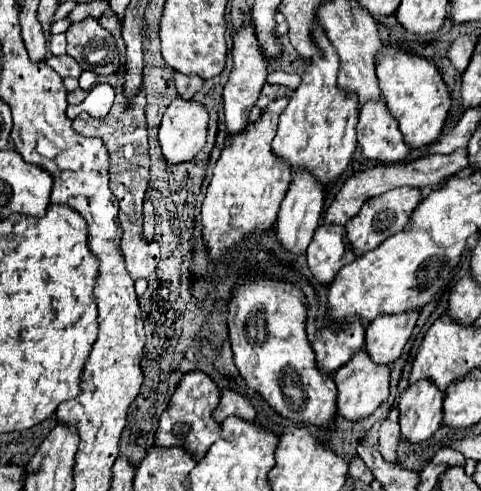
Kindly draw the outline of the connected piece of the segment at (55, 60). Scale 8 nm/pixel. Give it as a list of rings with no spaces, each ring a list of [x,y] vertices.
[[[61,55],[61,57],[49,57],[47,59],[47,65],[55,71],[55,73],[59,73],[61,77],[79,77],[81,75],[81,65],[73,59],[73,57],[69,57],[69,55]]]

